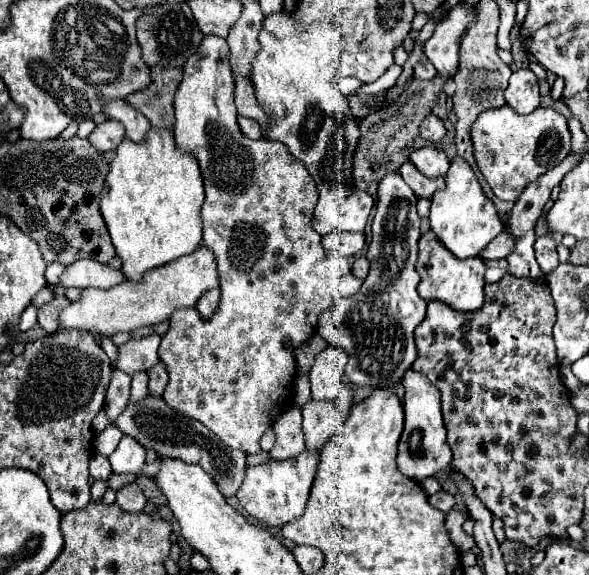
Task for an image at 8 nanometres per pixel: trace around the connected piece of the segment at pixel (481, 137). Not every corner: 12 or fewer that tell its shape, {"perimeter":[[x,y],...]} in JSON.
{"perimeter":[[486,109],[470,129],[502,201],[570,153],[566,117]]}

